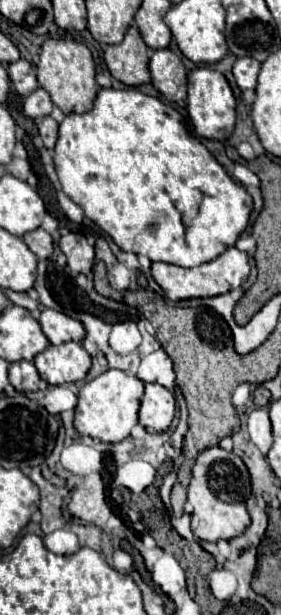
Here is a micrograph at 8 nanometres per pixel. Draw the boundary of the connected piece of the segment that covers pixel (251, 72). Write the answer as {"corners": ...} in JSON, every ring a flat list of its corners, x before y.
{"corners":[[238,58,234,64,234,78,242,90,254,90,256,88,256,78,260,72,260,62,254,58]]}

